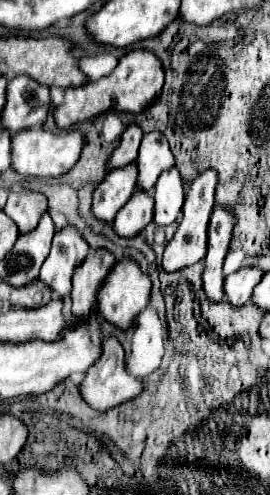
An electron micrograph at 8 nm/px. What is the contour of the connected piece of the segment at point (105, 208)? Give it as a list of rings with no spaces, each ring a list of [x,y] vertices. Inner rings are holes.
[[[135,163],[119,169],[109,171],[107,177],[95,187],[91,213],[103,223],[111,223],[117,211],[129,201],[135,193]]]

